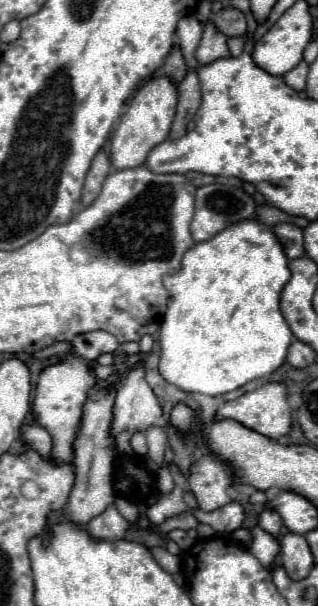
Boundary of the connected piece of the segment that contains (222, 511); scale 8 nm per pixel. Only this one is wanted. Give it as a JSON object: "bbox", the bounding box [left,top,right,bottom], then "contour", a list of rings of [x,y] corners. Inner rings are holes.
{"bbox":[193,503,245,535],"contour":[[[229,503],[225,507],[219,507],[217,511],[211,511],[211,513],[195,509],[193,515],[197,517],[197,521],[211,525],[217,535],[233,533],[235,529],[239,529],[243,525],[243,519],[245,519],[243,507],[239,503]]]}

